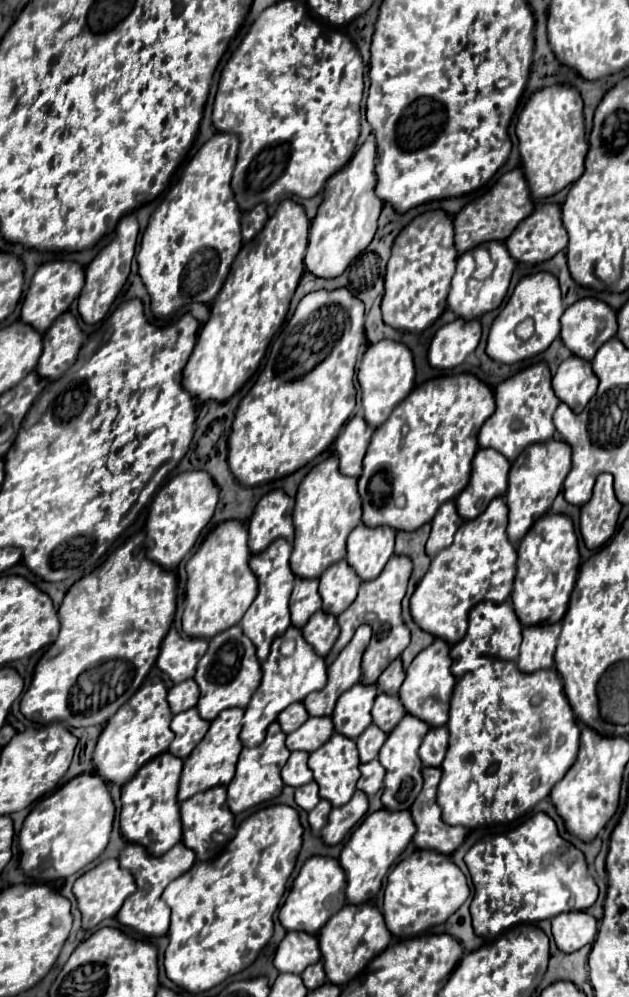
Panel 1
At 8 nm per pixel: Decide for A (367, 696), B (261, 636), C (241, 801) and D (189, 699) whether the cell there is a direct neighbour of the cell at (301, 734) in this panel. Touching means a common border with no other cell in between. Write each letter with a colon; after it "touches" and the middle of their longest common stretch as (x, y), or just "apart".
A: touches (332, 723)
B: apart
C: touches (285, 744)
D: apart

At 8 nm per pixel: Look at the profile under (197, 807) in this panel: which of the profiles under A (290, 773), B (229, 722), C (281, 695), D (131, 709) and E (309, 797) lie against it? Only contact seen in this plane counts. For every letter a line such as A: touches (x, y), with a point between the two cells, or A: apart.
A: apart
B: touches (202, 790)
C: apart
D: apart
E: apart

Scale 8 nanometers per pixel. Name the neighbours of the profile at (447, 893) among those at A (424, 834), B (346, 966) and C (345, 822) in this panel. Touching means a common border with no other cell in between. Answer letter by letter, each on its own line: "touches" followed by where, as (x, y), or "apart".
A: touches (434, 850)
B: touches (386, 926)
C: apart

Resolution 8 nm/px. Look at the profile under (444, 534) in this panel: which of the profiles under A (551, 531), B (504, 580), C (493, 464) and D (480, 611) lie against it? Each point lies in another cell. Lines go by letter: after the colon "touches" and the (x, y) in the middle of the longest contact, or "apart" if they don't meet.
A: apart
B: touches (450, 544)
C: touches (457, 511)
D: apart

